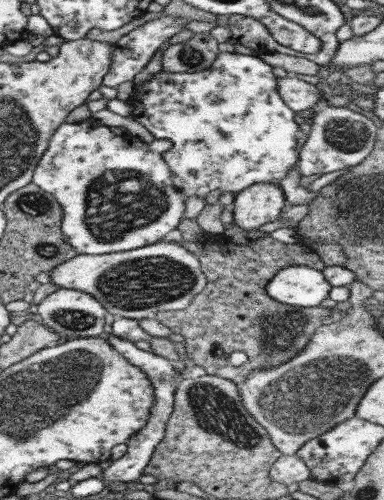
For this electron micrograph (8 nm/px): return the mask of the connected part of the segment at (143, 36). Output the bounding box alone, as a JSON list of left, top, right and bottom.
[103,17,190,88]

